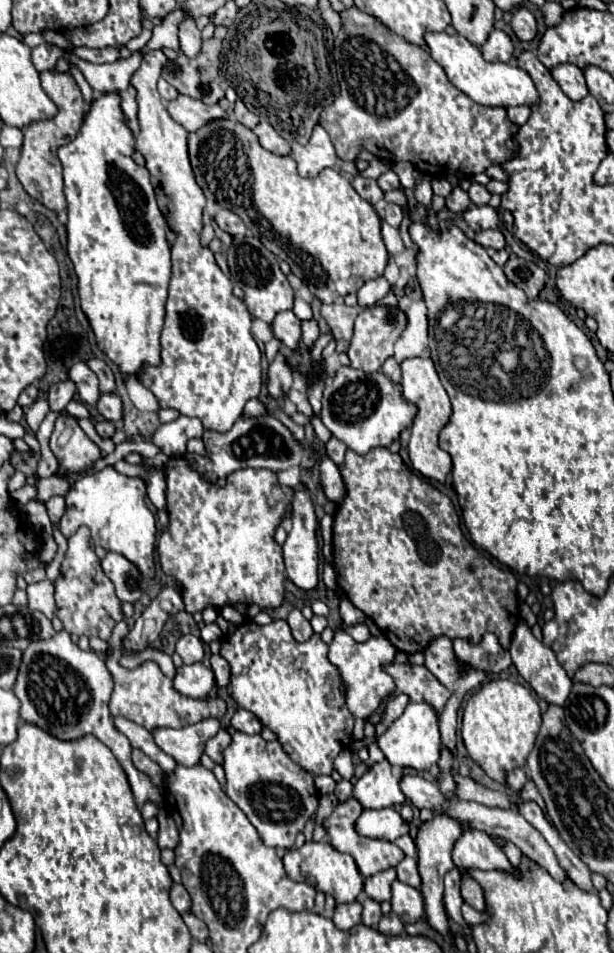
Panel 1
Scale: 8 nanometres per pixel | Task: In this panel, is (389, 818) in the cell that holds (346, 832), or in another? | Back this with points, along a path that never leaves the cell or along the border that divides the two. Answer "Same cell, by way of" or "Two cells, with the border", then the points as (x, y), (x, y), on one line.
Two cells, with the border (364, 810), (357, 819), (357, 831), (365, 837), (394, 842)

